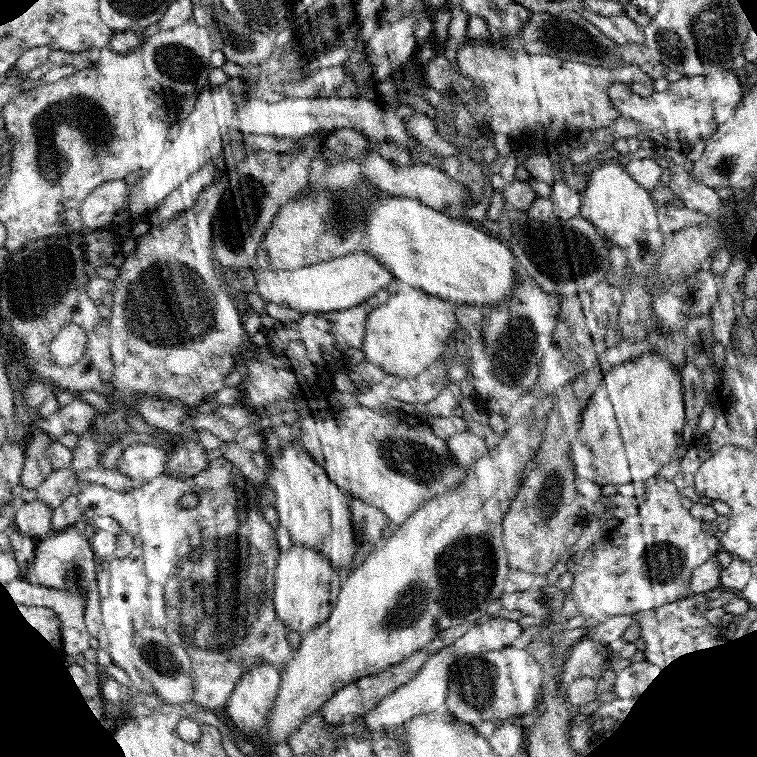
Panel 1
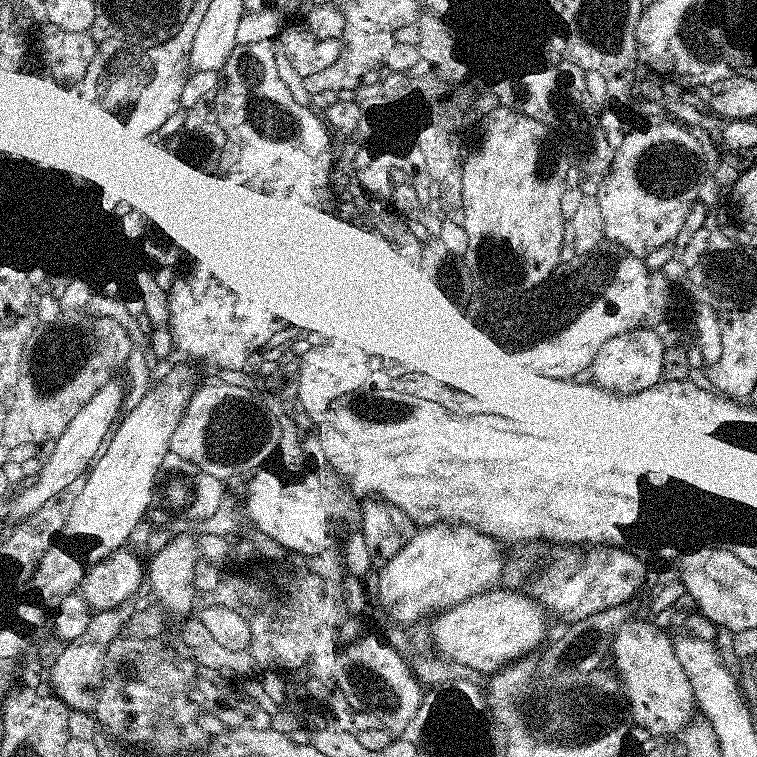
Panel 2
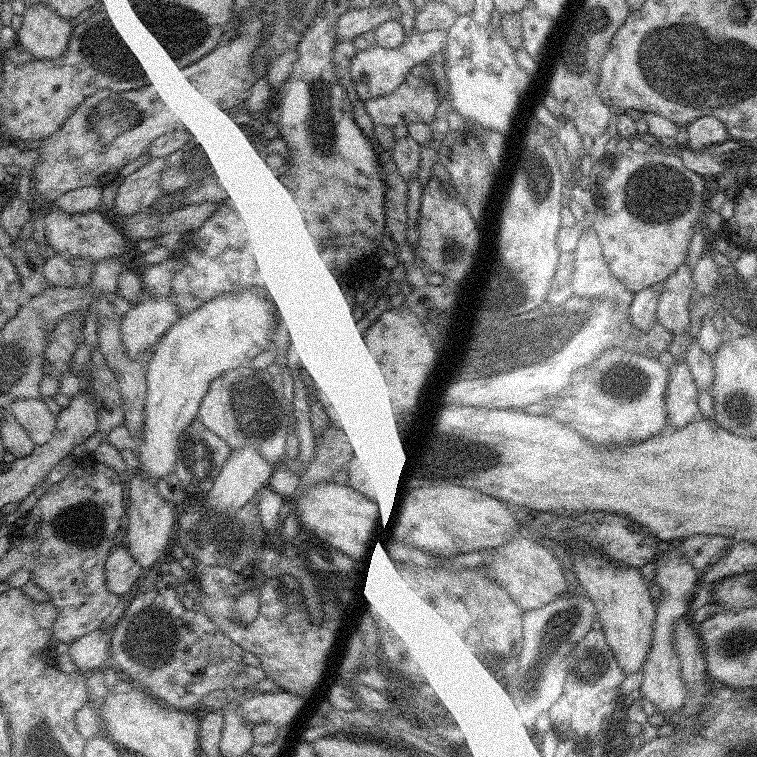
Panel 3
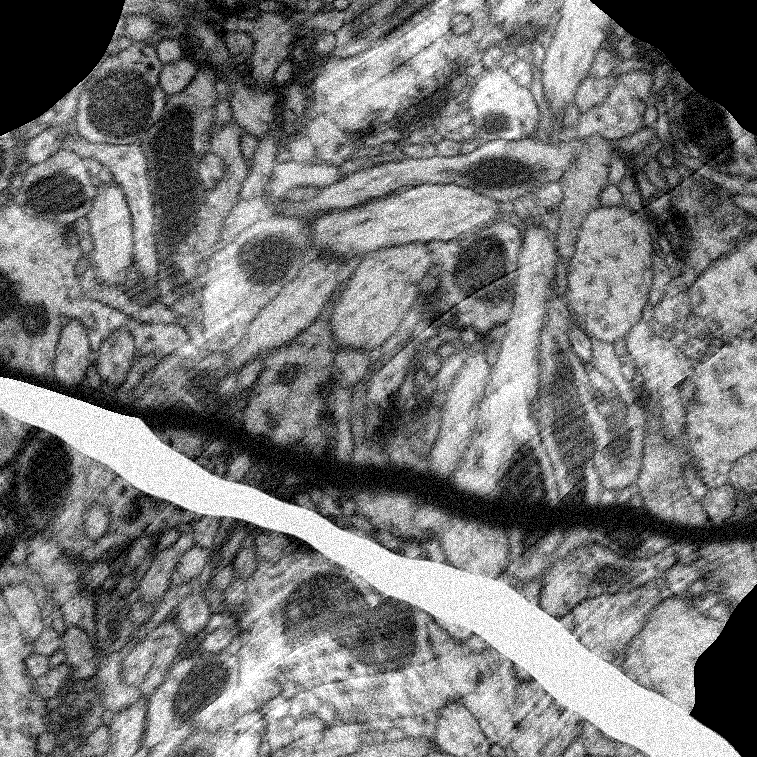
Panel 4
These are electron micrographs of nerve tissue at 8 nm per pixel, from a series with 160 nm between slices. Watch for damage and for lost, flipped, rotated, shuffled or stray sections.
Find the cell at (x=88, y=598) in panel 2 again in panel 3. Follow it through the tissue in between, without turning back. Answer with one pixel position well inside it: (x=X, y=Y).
(x=152, y=527)

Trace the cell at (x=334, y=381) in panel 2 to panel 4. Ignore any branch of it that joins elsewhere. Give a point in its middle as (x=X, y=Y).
(x=375, y=301)

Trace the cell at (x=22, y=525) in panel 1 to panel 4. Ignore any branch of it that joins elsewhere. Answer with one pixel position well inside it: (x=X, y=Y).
(x=137, y=664)

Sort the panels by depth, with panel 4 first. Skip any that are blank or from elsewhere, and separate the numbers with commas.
4, 1, 3, 2

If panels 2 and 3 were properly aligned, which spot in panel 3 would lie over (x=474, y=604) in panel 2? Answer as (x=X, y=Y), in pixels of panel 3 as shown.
(x=470, y=549)

